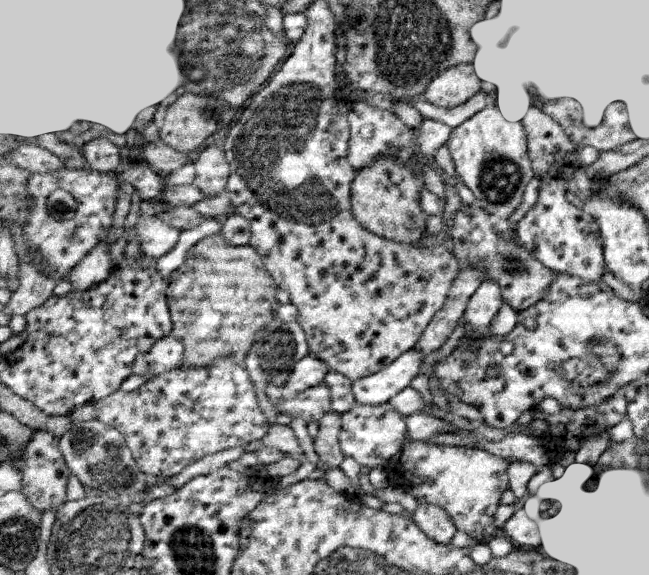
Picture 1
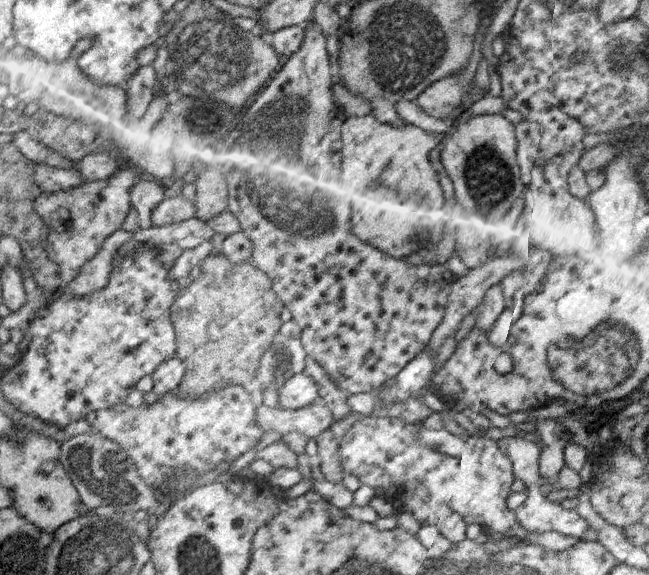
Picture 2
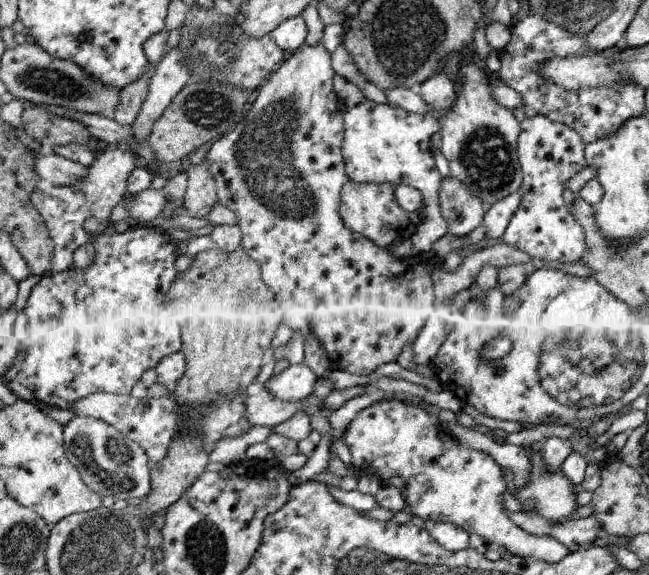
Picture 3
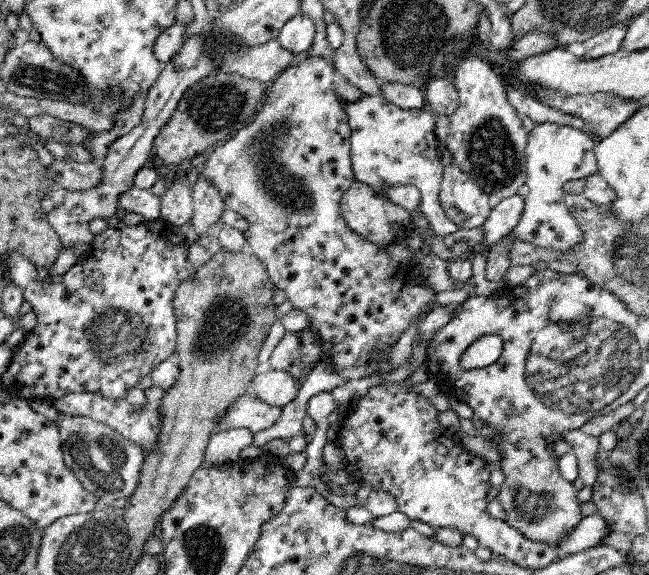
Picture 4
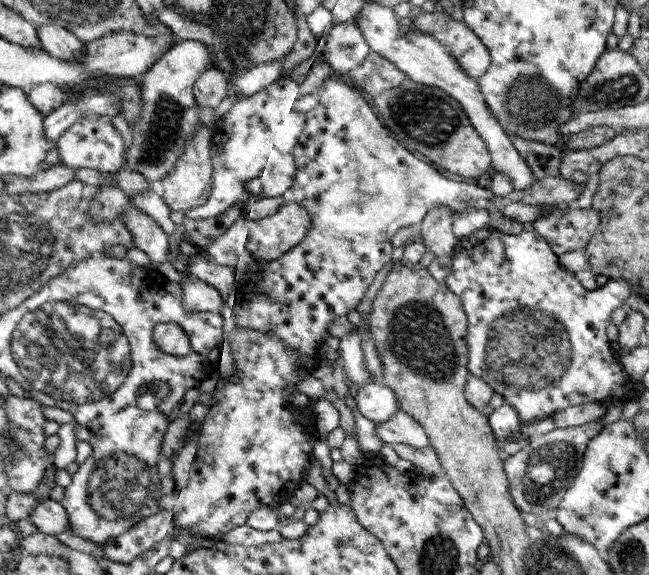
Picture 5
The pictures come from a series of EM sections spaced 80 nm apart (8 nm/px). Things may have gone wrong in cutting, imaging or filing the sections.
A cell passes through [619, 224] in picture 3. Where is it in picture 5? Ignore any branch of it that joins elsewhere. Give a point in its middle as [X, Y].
[21, 125]

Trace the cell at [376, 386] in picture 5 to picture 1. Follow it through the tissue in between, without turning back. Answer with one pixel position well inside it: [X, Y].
[310, 372]

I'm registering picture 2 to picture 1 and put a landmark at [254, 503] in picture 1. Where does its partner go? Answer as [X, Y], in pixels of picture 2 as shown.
[257, 516]

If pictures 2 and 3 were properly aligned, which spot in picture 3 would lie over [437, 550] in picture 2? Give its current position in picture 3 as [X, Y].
[435, 559]

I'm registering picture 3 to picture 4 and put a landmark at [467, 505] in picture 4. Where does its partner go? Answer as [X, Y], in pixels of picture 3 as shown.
[473, 505]

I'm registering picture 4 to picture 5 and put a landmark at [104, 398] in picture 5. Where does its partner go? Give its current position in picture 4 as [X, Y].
[548, 410]

